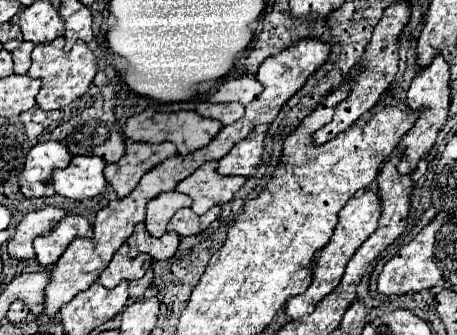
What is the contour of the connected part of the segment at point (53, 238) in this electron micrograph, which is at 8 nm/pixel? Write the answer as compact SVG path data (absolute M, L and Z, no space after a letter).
M69 214L61 220L61 224L47 236L39 236L35 238L35 254L37 254L37 262L47 268L53 266L59 256L65 252L65 248L75 240L75 238L91 238L93 230L91 224L87 222L87 218L83 216L75 216Z

